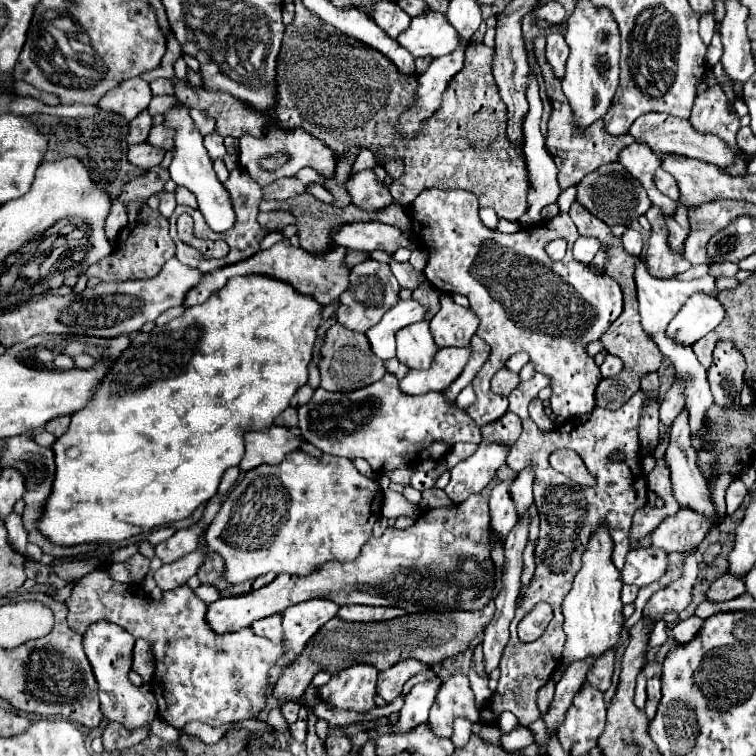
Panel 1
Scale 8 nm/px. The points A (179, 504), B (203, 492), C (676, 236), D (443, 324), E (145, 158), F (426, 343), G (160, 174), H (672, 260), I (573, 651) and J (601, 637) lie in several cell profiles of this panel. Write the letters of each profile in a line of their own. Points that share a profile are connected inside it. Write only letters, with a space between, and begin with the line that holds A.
A B
C
D
E
F
G
H
I J

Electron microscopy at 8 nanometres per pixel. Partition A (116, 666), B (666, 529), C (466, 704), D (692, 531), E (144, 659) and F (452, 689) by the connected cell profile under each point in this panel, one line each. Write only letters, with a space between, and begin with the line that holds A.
A
B D
C F
E

